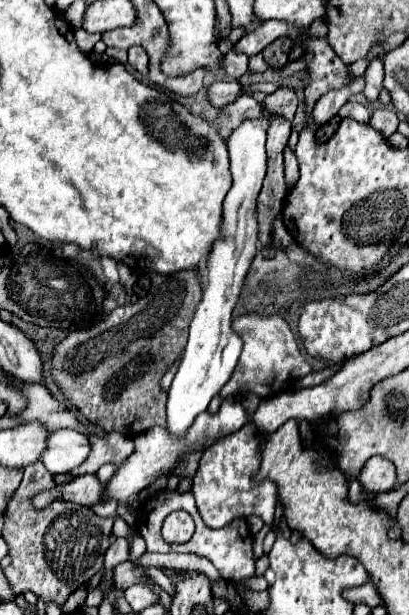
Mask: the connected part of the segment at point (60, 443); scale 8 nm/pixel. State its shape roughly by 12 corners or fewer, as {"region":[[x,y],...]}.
{"region":[[77,430],[47,436],[41,462],[65,474],[89,454],[89,440]]}

